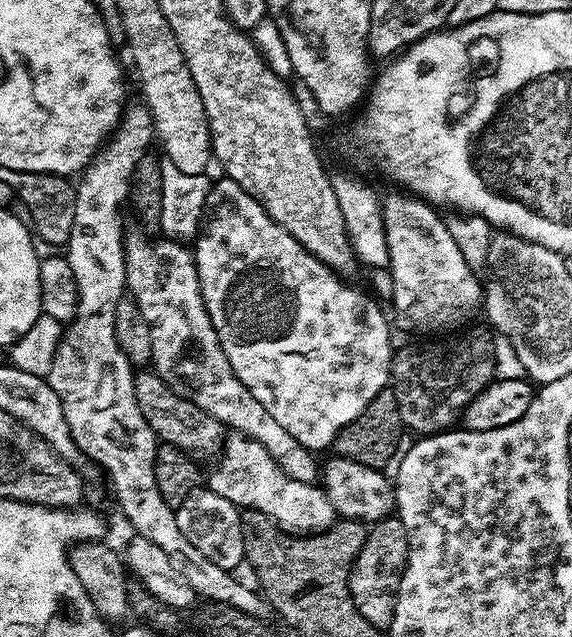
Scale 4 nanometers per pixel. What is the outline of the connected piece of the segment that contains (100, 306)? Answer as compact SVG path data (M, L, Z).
M128 105L115 133L83 171L75 187L77 208L73 212L73 232L65 247L65 257L79 293L75 317L66 323L59 347L53 356L46 380L60 397L69 432L88 462L96 462L107 473L111 490L119 501L134 533L153 540L161 552L168 554L180 567L196 595L212 598L215 604L232 606L246 614L262 615L265 602L256 592L241 588L232 571L222 570L213 560L201 556L177 528L175 510L157 492L153 476L157 439L149 428L141 408L137 408L135 374L130 360L121 352L113 328L117 304L127 290L125 264L125 229L123 202L128 201L131 177L138 161L145 157L156 141L154 120L147 107Z

